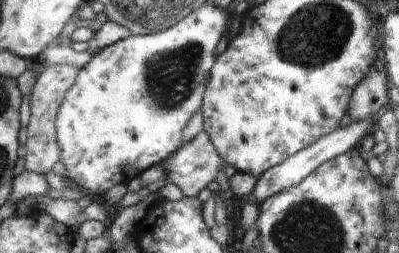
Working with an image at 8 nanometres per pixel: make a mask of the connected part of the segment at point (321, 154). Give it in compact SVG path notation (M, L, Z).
M371 117L356 123L345 121L343 125L337 127L327 136L316 140L310 147L305 147L294 155L288 156L281 164L273 165L268 168L258 179L254 186L253 196L257 198L258 205L267 197L275 196L278 192L289 190L304 181L316 168L319 168L324 162L333 160L345 151L353 148L359 148L365 134L373 125Z

